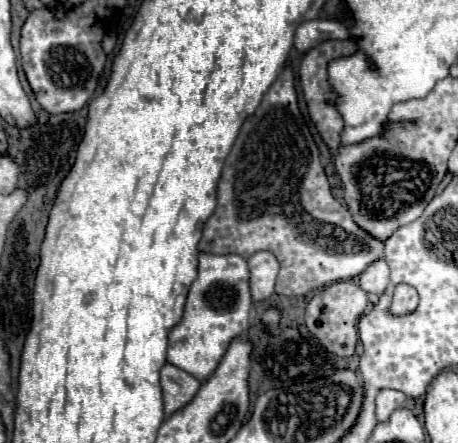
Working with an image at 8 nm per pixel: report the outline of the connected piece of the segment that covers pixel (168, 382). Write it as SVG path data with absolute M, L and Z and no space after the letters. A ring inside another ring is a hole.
M164 364L164 368L160 370L160 384L164 392L166 416L172 416L180 408L184 408L200 388L200 382L194 376L172 364Z

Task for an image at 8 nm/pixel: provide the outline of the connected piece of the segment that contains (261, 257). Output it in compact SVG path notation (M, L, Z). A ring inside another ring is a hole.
M256 252L248 258L250 268L250 290L256 302L266 300L274 294L276 276L280 272L280 264L272 252Z

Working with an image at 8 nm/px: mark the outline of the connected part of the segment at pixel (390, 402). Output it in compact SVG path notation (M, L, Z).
M392 388L380 390L378 396L376 396L376 418L380 422L388 420L390 412L394 412L396 408L400 408L406 402L406 398L408 396L404 392L400 392L400 390L392 390Z

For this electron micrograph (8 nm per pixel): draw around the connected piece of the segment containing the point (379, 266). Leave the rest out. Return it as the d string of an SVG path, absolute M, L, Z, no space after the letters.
M380 258L372 262L358 278L360 278L360 286L364 292L382 294L388 286L388 264Z

